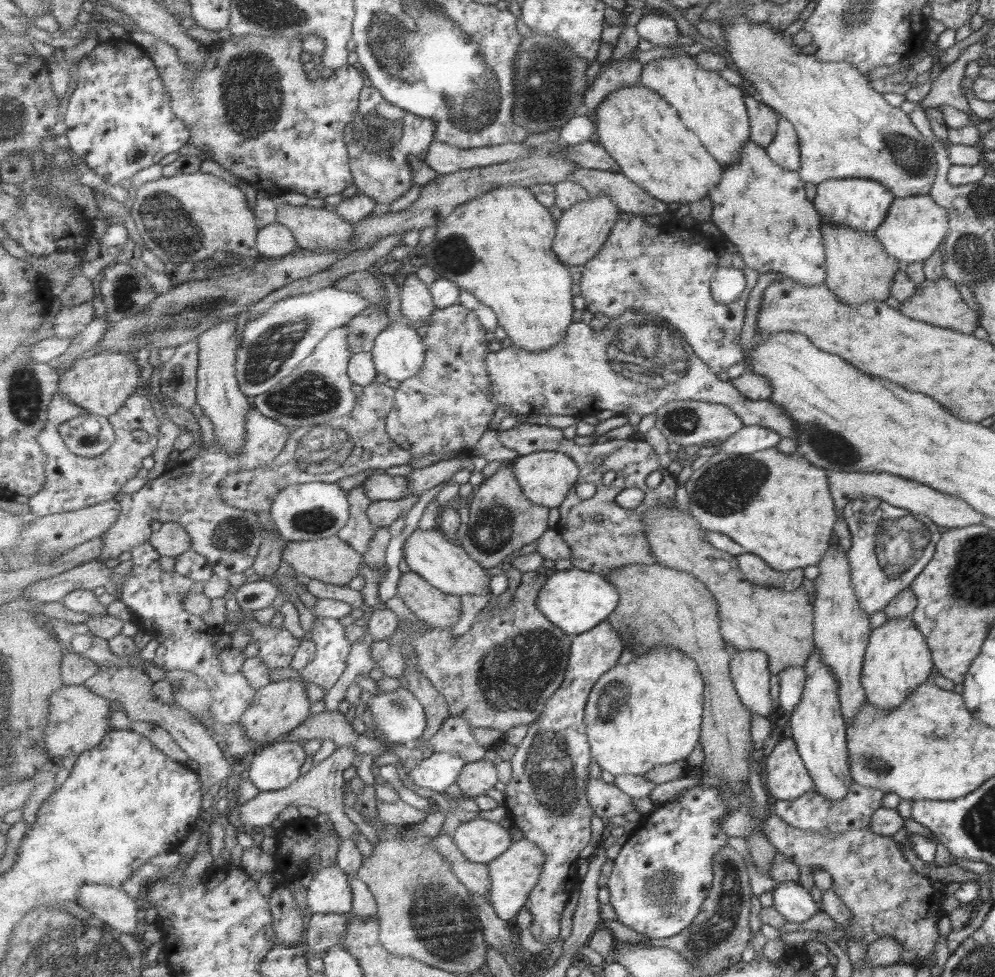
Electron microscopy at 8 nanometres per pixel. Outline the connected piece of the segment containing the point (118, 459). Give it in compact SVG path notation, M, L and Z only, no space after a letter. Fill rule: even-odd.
M58 390L54 394L49 405L47 428L38 436L43 452L46 452L47 455L47 480L45 487L34 497L29 498L28 506L31 513L42 517L62 512L73 512L114 499L129 480L135 480L137 472L143 468L143 460L147 456L153 456L155 446L157 446L157 438L161 432L159 430L161 423L153 412L153 404L149 401L149 397L141 391L131 395L117 414L107 417L116 432L115 442L107 452L93 458L79 456L71 452L59 431L61 424L84 415L86 412L87 410L82 406L72 403L72 400L69 400L63 391ZM133 430L144 430L148 434L148 439L145 442L135 441Z

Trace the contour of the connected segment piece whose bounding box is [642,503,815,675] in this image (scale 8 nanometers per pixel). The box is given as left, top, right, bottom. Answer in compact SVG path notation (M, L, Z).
M661 503L642 514L646 522L646 537L652 553L663 566L694 574L712 592L718 602L722 637L737 650L755 650L767 656L770 674L779 674L785 668L804 668L806 658L815 651L812 642L812 604L809 604L802 585L795 590L760 587L751 584L739 570L737 558L730 553L713 548L703 536L689 508L684 511L679 504Z

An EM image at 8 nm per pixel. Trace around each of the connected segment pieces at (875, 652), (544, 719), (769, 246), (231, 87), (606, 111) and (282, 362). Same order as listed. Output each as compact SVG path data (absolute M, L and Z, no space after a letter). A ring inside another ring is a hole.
M909 618L887 619L884 624L877 628L871 628L869 640L863 656L861 666L861 688L865 693L866 701L879 710L898 707L910 692L924 684L933 667L930 651L924 642L923 636Z
M608 622L599 624L590 632L576 636L572 644L566 679L558 692L546 702L542 715L530 724L526 736L511 759L511 779L504 791L505 808L511 814L512 823L523 832L523 838L538 844L547 859L540 883L535 886L526 904L533 916L529 929L535 940L543 944L559 940L563 910L571 898L571 892L579 888L583 879L577 875L579 852L583 852L583 848L591 840L591 816L596 815L594 805L590 803L586 791L591 778L589 774L591 746L587 740L587 728L583 716L585 716L587 698L595 684L603 678L603 675L610 672L611 668L617 666L622 650L626 649L621 640L622 638Z
M753 142L743 147L743 156L735 164L729 164L723 172L727 172L727 180L723 180L723 188L715 192L715 196L707 196L711 200L710 222L713 222L733 244L743 261L758 274L781 273L794 283L805 286L818 285L825 278L825 253L820 233L820 216L804 196L804 182L798 172L787 171L773 164L765 154L764 147Z
M250 34L249 36L234 36L221 43L219 46L207 47L210 52L202 68L190 68L186 62L182 62L177 49L168 42L155 41L152 51L148 53L158 65L162 81L168 86L172 94L172 108L174 113L183 120L183 123L190 129L190 144L195 146L201 152L207 152L208 156L218 163L223 169L229 171L238 178L255 187L257 192L268 191L270 194L274 191L281 193L284 191L296 191L307 198L325 199L333 194L341 194L347 190L351 184L354 184L354 174L350 166L350 149L347 148L346 134L347 126L353 122L355 115L358 115L359 99L363 88L368 85L367 77L359 65L345 64L337 70L332 70L332 74L319 82L313 82L307 78L307 72L303 70L301 54L303 54L303 40L305 38L283 38L267 37Z
M643 84L625 87L612 92L593 110L596 118L596 130L607 153L619 164L622 173L627 175L639 187L665 203L693 204L703 198L709 188L717 186L721 178L721 166L705 152L695 132L683 123L682 117L657 91Z
M335 286L278 302L260 317L246 323L242 330L242 341L238 346L236 363L236 376L240 388L247 396L252 397L269 392L295 371L308 356L311 356L315 347L331 331L347 325L369 306L373 304L370 304L365 296Z

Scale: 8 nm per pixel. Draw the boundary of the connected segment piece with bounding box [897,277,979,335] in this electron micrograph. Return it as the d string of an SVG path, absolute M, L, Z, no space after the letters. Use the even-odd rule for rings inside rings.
M946 277L934 281L925 279L923 282L915 284L912 295L899 302L897 309L899 312L903 312L903 316L908 316L913 320L921 320L921 322L941 328L951 328L951 330L957 330L963 334L971 335L979 325L978 315L965 305L965 302L959 297L957 286Z

